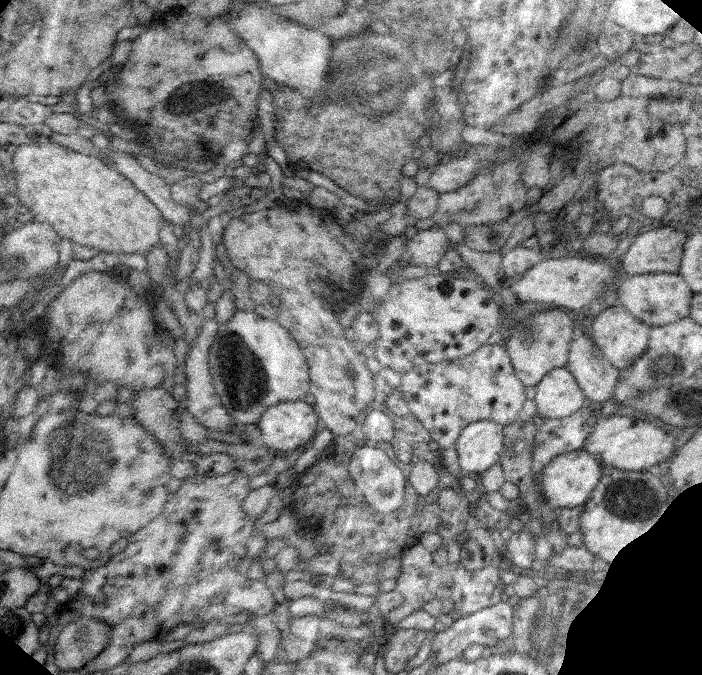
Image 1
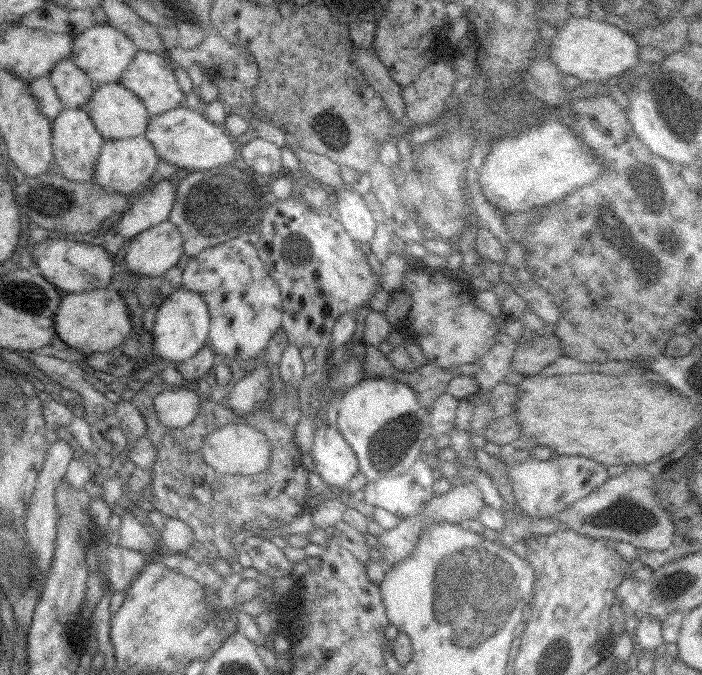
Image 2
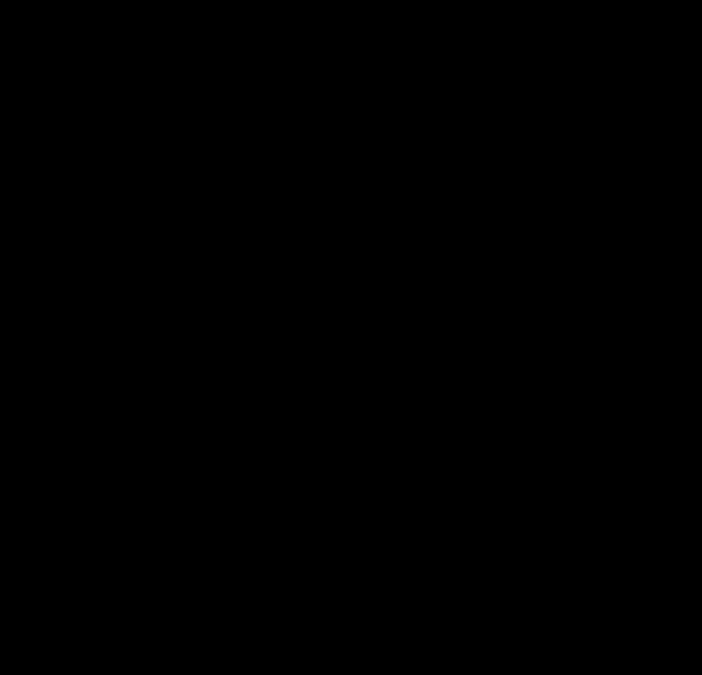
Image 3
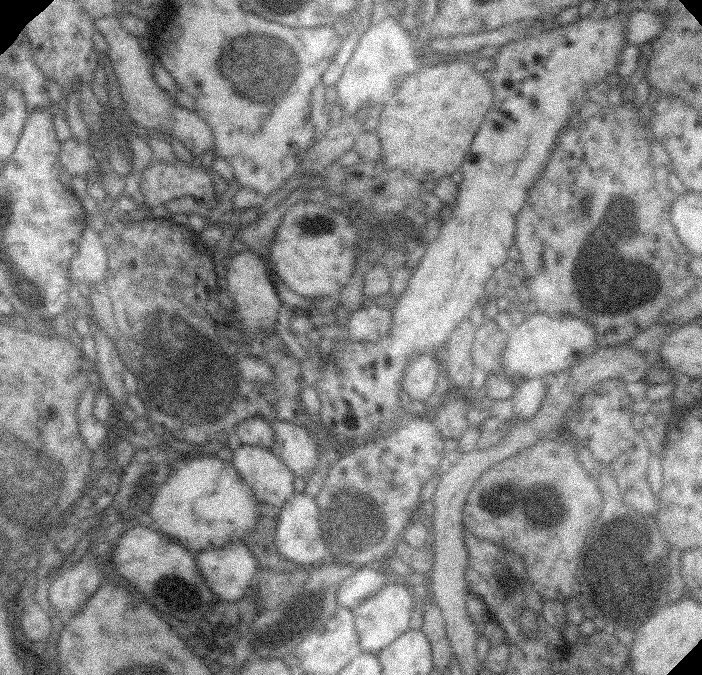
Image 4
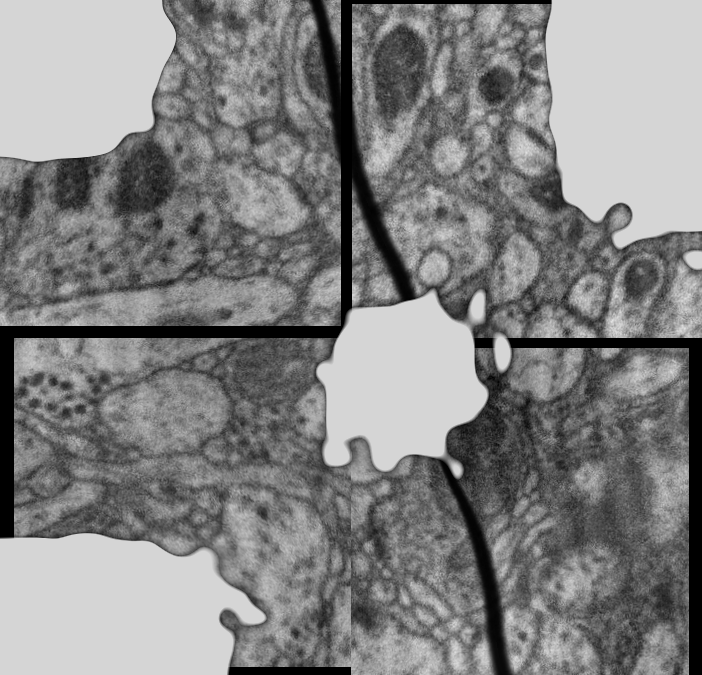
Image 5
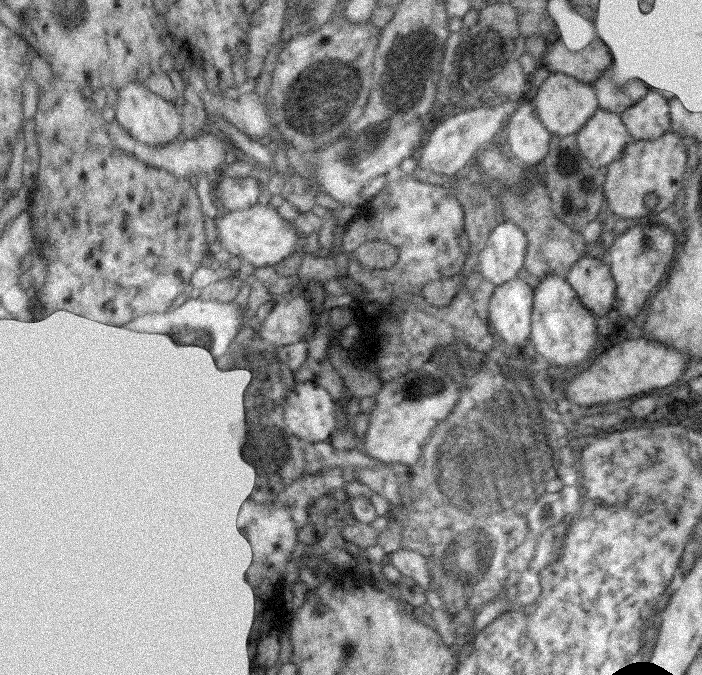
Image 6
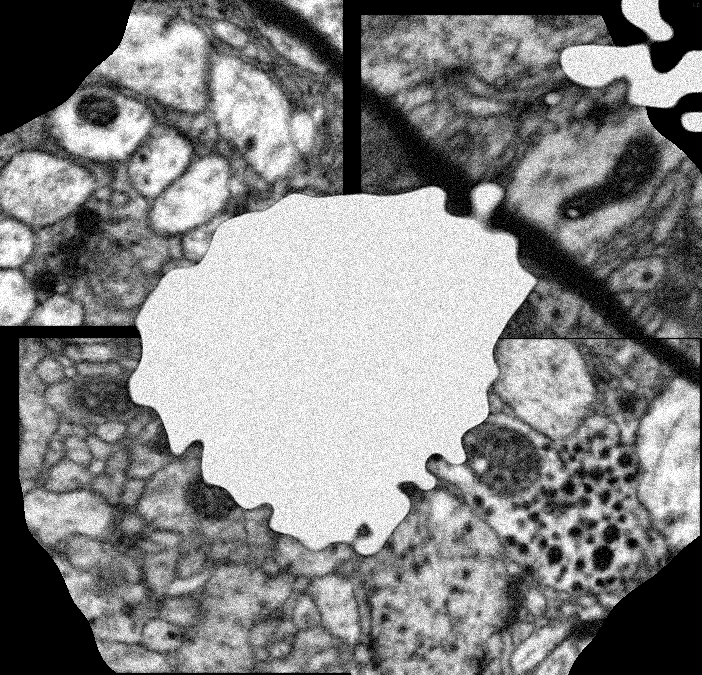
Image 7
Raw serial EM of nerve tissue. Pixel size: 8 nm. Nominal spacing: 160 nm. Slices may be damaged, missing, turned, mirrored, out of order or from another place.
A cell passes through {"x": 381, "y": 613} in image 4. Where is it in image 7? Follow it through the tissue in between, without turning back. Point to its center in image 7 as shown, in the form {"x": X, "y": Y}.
{"x": 8, "y": 300}

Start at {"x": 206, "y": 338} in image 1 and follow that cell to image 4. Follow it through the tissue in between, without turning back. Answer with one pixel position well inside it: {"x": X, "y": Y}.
{"x": 251, "y": 79}

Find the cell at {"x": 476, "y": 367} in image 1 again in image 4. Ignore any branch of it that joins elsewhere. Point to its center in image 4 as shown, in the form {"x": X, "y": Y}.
{"x": 293, "y": 445}

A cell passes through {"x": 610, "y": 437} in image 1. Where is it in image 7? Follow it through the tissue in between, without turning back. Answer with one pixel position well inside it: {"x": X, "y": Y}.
{"x": 161, "y": 157}

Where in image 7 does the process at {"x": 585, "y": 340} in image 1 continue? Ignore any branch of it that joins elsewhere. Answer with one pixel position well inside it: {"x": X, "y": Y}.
{"x": 60, "y": 313}

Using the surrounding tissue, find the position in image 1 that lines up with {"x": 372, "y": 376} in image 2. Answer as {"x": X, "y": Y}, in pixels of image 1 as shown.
{"x": 297, "y": 336}

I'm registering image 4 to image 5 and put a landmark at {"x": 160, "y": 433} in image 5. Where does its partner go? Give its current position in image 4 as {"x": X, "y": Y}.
{"x": 405, "y": 117}

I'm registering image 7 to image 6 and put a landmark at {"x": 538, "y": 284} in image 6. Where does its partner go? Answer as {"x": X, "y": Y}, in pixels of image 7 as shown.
{"x": 180, "y": 226}

